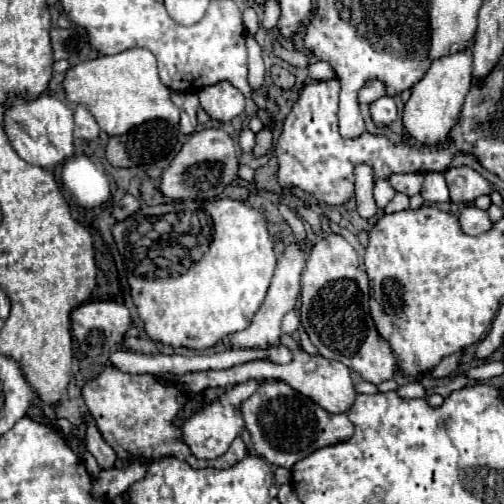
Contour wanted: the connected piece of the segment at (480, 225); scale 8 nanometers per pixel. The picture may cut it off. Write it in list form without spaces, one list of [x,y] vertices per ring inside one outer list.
[[[465,206],[459,214],[461,214],[459,216],[459,226],[463,228],[463,232],[467,232],[471,236],[473,234],[483,234],[493,226],[487,212],[477,208],[477,206]]]

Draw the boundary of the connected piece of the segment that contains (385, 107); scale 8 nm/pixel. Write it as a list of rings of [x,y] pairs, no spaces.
[[[383,96],[377,102],[371,104],[371,120],[377,126],[391,126],[397,118],[397,106],[393,102],[393,98]]]

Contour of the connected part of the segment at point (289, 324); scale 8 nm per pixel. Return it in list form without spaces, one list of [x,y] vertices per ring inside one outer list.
[[[291,310],[291,312],[287,312],[287,316],[283,318],[281,330],[283,330],[283,334],[293,334],[297,328],[299,328],[299,316],[297,316],[295,310]]]

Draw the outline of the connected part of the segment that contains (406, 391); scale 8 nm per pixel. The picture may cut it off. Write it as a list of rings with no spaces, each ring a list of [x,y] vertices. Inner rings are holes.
[[[409,382],[405,386],[401,386],[399,390],[401,398],[423,398],[425,396],[425,386],[421,382]]]

